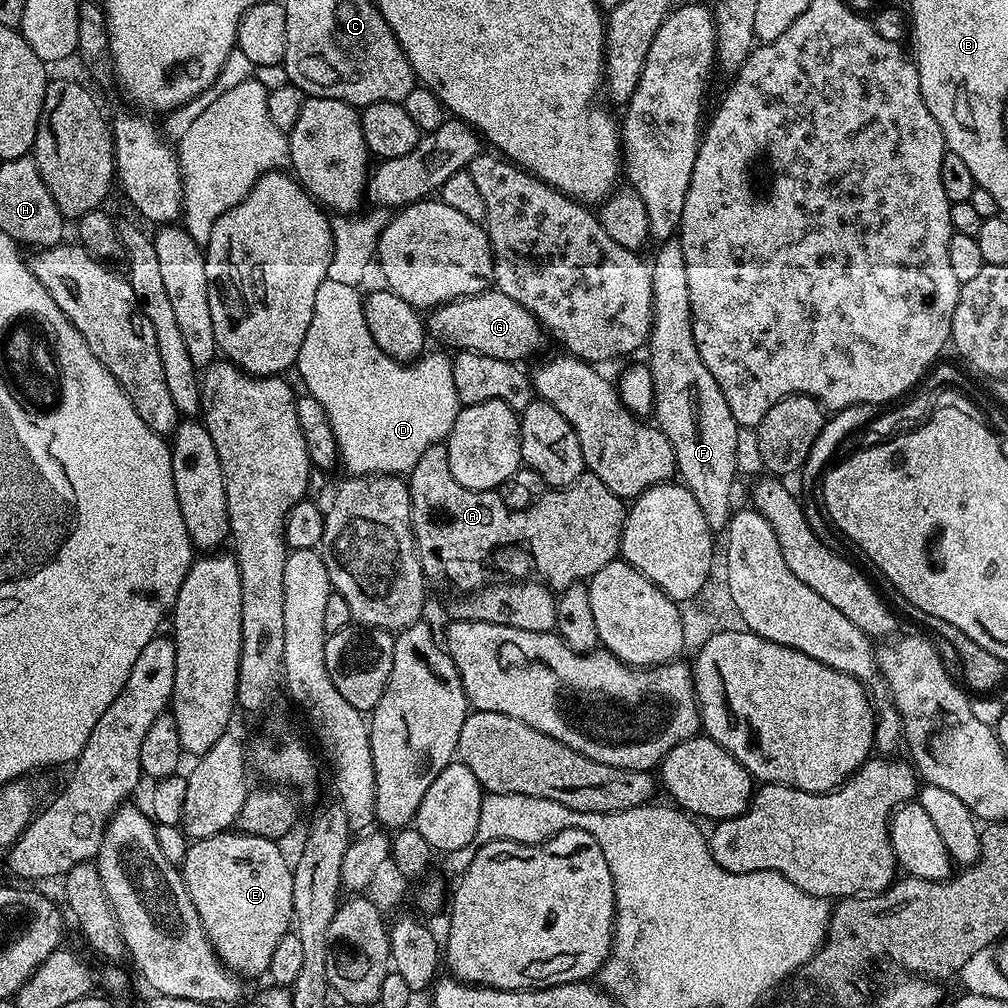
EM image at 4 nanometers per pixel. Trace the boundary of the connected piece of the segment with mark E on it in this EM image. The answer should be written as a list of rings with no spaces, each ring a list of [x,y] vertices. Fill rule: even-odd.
[[[239,830],[219,832],[216,836],[189,843],[182,865],[184,885],[198,910],[198,918],[212,943],[216,957],[229,972],[241,977],[263,977],[270,966],[270,958],[278,942],[293,927],[292,903],[294,902],[293,865],[284,857],[281,845],[274,840],[247,836]]]

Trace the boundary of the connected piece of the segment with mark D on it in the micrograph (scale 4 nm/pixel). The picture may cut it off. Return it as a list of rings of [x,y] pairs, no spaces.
[[[324,280],[322,286],[318,286],[318,294],[314,294],[314,314],[310,318],[310,330],[306,330],[306,338],[302,342],[302,350],[298,350],[298,358],[294,365],[294,372],[300,375],[300,380],[304,383],[303,391],[307,395],[313,396],[322,406],[326,418],[330,422],[330,430],[334,430],[336,445],[340,451],[339,463],[344,464],[345,473],[353,477],[372,477],[381,474],[407,474],[411,472],[412,467],[430,450],[432,444],[439,444],[447,441],[450,430],[454,426],[454,418],[460,412],[462,407],[458,398],[458,390],[454,390],[454,370],[452,369],[452,356],[446,354],[443,356],[440,352],[429,351],[415,362],[401,362],[390,358],[382,350],[378,350],[378,342],[370,338],[370,330],[366,326],[364,317],[364,296],[360,288],[354,286],[345,286],[342,282],[333,280]]]

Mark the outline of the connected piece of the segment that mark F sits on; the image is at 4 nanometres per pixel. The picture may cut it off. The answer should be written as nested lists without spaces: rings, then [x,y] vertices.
[[[679,239],[665,240],[659,245],[656,257],[651,257],[650,267],[654,282],[654,306],[652,307],[652,333],[648,335],[646,345],[646,363],[654,378],[654,420],[661,432],[666,434],[670,446],[674,450],[676,471],[685,488],[694,494],[702,514],[706,518],[706,526],[714,534],[727,529],[728,519],[734,509],[729,503],[729,487],[738,478],[736,472],[736,451],[740,448],[741,429],[734,414],[730,414],[730,406],[726,406],[726,398],[722,398],[722,390],[706,370],[706,362],[702,362],[702,354],[698,354],[698,346],[694,342],[692,329],[692,303],[690,302],[690,281],[686,275],[686,254],[682,254]]]

